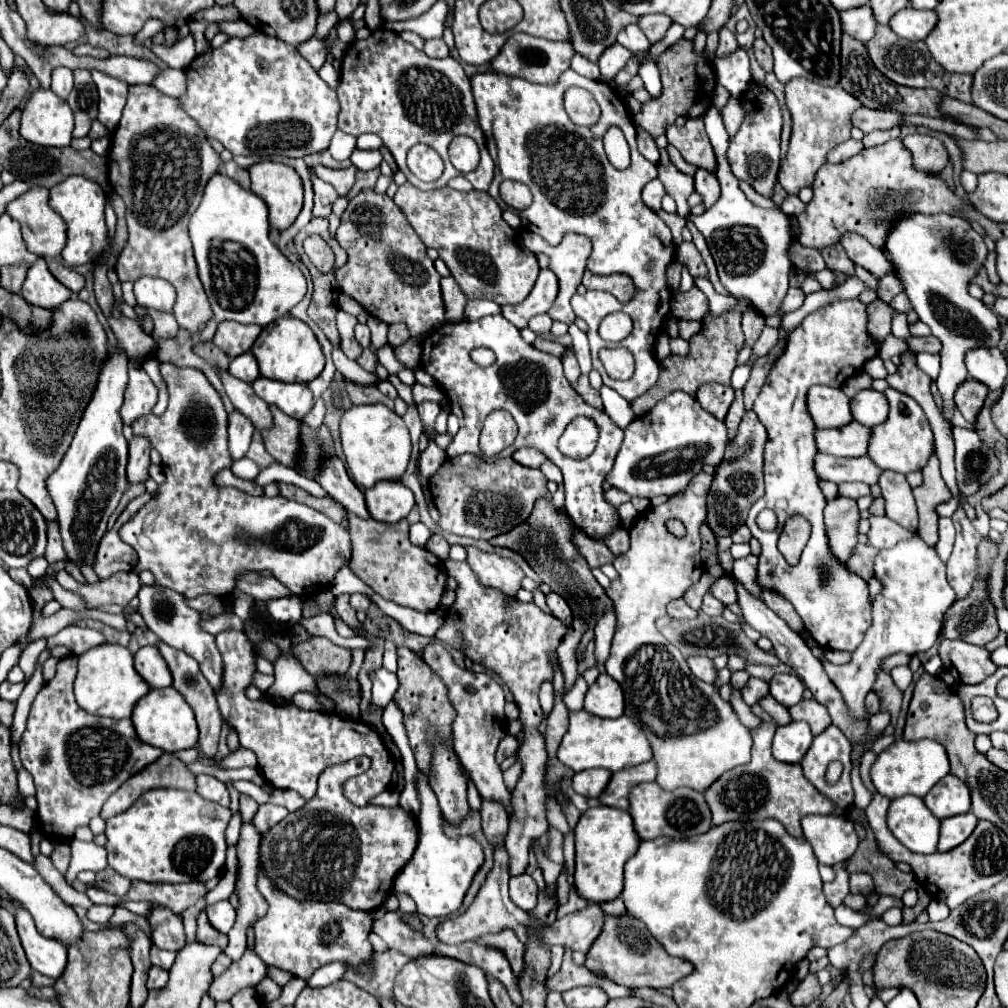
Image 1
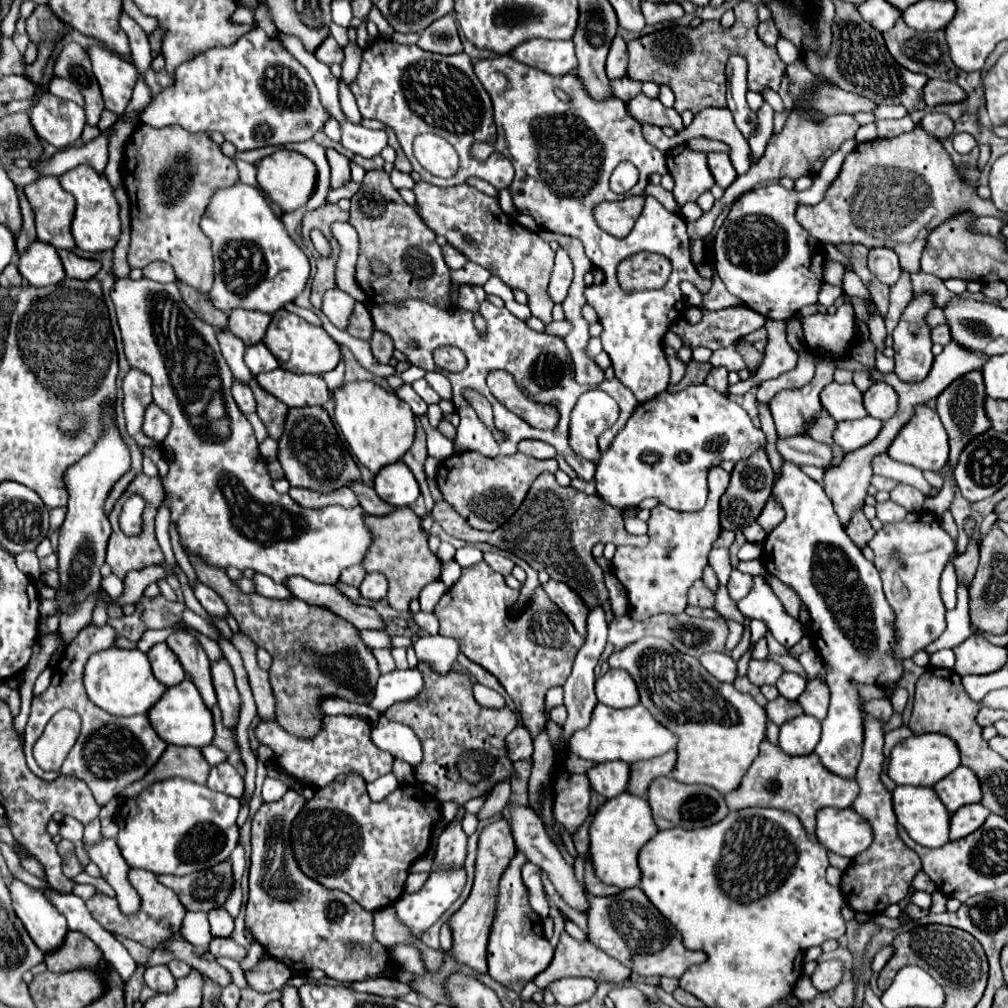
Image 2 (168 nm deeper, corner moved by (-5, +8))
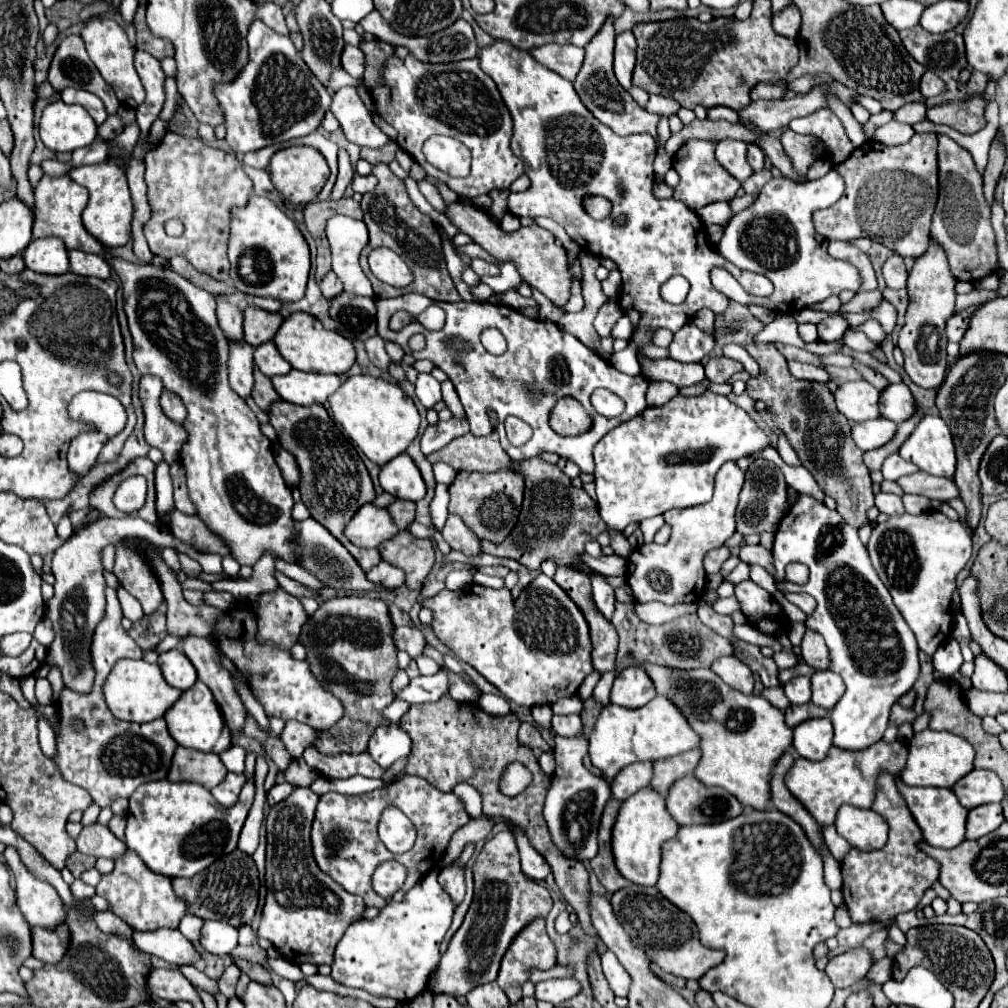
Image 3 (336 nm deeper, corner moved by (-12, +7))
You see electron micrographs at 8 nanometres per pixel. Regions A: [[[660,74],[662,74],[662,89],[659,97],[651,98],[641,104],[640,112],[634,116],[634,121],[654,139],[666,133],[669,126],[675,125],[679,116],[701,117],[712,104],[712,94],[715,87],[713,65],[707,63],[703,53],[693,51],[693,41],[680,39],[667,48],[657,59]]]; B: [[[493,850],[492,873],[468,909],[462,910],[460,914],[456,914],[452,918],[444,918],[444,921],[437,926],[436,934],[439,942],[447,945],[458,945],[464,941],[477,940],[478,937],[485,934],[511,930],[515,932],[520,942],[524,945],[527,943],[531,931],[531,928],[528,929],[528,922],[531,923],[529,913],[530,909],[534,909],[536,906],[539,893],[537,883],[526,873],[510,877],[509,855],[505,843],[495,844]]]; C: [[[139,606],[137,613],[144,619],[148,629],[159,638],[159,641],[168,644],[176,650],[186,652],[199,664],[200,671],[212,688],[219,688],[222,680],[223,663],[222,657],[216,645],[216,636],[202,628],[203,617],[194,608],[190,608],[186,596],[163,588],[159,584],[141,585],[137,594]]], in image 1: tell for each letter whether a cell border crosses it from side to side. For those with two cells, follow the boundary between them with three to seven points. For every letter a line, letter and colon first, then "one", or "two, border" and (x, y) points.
A: one
B: two, border (511, 877), (508, 880), (509, 897), (528, 913)
C: one

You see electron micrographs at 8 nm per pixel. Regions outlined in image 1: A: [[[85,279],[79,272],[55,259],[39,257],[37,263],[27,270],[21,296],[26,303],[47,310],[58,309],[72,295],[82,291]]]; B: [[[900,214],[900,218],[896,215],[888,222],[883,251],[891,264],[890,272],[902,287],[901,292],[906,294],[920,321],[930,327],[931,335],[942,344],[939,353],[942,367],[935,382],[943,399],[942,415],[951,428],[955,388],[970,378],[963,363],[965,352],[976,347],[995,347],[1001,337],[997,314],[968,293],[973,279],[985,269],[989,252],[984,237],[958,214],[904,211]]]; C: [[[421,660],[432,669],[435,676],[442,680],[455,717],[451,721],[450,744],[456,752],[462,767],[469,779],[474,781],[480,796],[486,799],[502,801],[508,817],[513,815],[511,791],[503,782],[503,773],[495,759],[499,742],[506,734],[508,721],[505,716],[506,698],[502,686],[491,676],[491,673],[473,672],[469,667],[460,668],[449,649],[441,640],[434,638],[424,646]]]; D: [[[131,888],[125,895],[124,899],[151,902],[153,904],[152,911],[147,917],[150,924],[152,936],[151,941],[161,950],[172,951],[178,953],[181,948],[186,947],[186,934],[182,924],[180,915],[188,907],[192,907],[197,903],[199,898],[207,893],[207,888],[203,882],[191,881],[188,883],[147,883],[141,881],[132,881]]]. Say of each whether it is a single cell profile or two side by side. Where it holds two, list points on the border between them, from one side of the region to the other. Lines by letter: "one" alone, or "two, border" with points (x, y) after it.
A: two, border (47, 259), (47, 269), (73, 294)
B: one
C: one
D: two, border (153, 905), (156, 903), (161, 904), (179, 915)

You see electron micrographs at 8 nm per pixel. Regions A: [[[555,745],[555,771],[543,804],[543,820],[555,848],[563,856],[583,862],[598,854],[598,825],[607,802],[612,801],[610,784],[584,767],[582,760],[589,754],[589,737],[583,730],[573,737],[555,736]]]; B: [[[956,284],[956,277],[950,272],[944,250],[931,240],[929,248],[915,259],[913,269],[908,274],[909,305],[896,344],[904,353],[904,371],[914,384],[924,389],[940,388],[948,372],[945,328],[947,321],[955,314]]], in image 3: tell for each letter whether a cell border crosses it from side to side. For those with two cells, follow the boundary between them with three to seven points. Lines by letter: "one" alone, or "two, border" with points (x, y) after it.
A: one
B: one

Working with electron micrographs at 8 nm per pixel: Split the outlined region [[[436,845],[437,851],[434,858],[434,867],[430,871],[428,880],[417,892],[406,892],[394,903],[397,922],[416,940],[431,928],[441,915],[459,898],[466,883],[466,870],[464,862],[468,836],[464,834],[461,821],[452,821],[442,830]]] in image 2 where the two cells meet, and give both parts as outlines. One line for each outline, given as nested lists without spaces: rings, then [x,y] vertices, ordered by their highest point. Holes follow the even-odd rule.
[[[452,821],[442,830],[436,845],[437,851],[434,858],[434,869],[455,869],[464,867],[468,836],[464,834],[461,821]]]
[[[464,867],[455,869],[432,869],[428,880],[417,892],[406,892],[394,903],[397,922],[416,940],[431,928],[441,915],[459,898],[466,883],[466,870]]]

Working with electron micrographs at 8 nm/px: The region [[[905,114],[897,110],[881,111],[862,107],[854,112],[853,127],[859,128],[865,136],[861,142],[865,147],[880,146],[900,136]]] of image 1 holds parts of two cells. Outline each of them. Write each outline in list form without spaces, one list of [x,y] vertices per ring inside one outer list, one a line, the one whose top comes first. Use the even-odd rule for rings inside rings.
[[[862,107],[854,112],[852,121],[853,127],[859,128],[864,134],[874,130],[886,130],[892,127],[902,127],[905,114],[897,110],[881,111]]]
[[[892,127],[886,130],[874,130],[864,136],[861,142],[865,147],[880,146],[889,140],[900,136],[900,127]]]

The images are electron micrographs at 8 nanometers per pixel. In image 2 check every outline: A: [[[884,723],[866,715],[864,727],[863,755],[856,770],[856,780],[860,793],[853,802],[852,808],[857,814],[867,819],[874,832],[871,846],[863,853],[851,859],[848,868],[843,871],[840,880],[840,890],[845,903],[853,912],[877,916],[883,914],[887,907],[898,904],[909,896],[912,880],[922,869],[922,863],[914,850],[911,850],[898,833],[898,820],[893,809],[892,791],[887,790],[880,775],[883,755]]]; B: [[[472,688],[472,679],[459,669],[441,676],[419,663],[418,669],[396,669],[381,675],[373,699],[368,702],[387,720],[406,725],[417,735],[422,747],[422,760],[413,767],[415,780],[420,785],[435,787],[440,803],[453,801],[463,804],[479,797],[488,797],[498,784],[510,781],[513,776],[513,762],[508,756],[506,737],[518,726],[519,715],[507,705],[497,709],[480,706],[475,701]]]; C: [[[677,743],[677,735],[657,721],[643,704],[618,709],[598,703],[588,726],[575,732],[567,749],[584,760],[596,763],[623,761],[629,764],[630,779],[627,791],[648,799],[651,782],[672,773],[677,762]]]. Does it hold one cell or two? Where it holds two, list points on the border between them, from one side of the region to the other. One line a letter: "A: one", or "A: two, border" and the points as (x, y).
A: one
B: two, border (418, 668), (423, 678), (422, 690), (412, 699), (393, 703), (384, 714)
C: two, border (675, 749), (652, 757), (629, 764)

